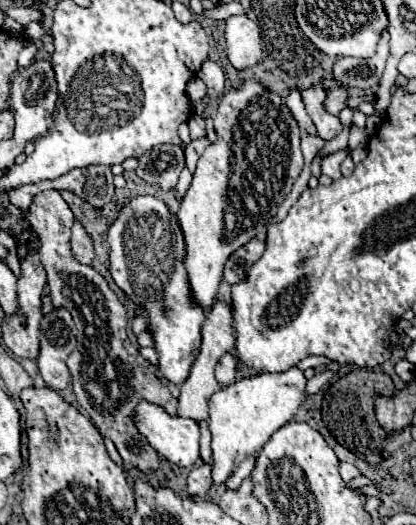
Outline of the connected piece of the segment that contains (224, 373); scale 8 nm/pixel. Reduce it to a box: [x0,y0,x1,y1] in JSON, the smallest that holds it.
[215,353,237,385]

